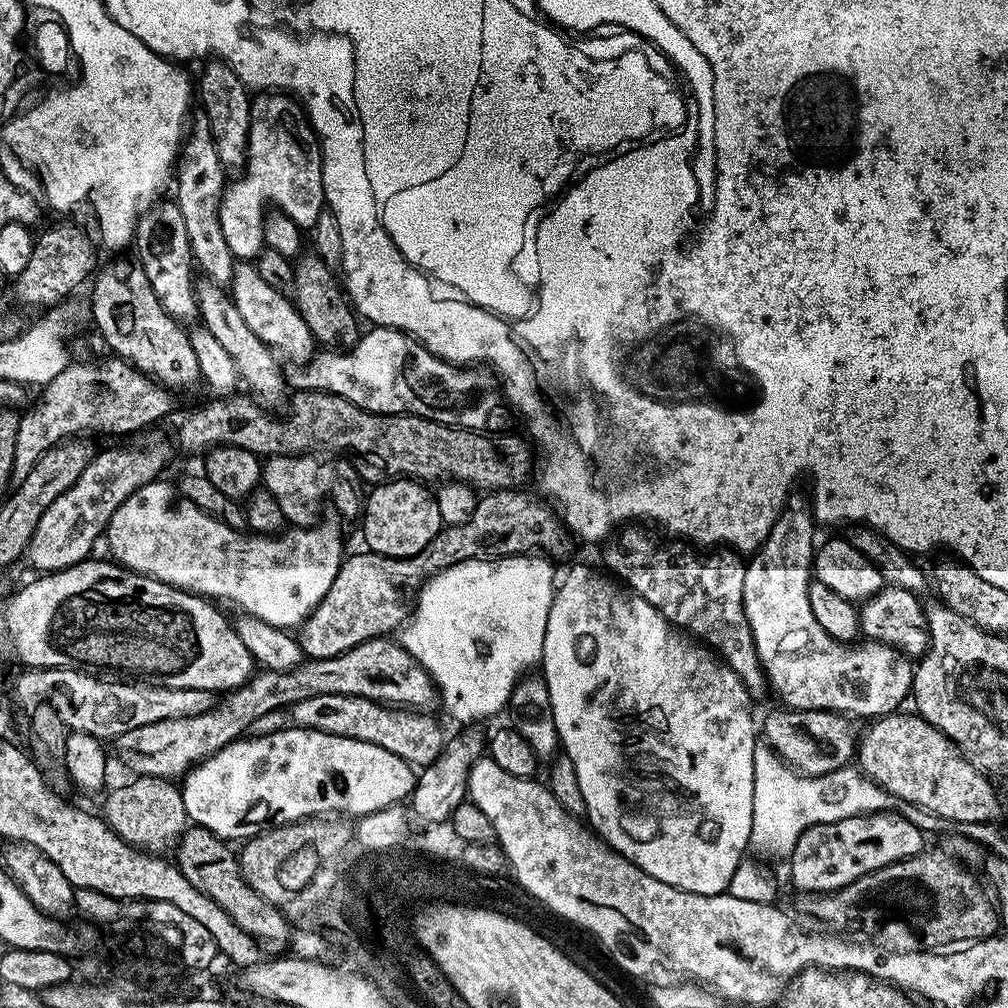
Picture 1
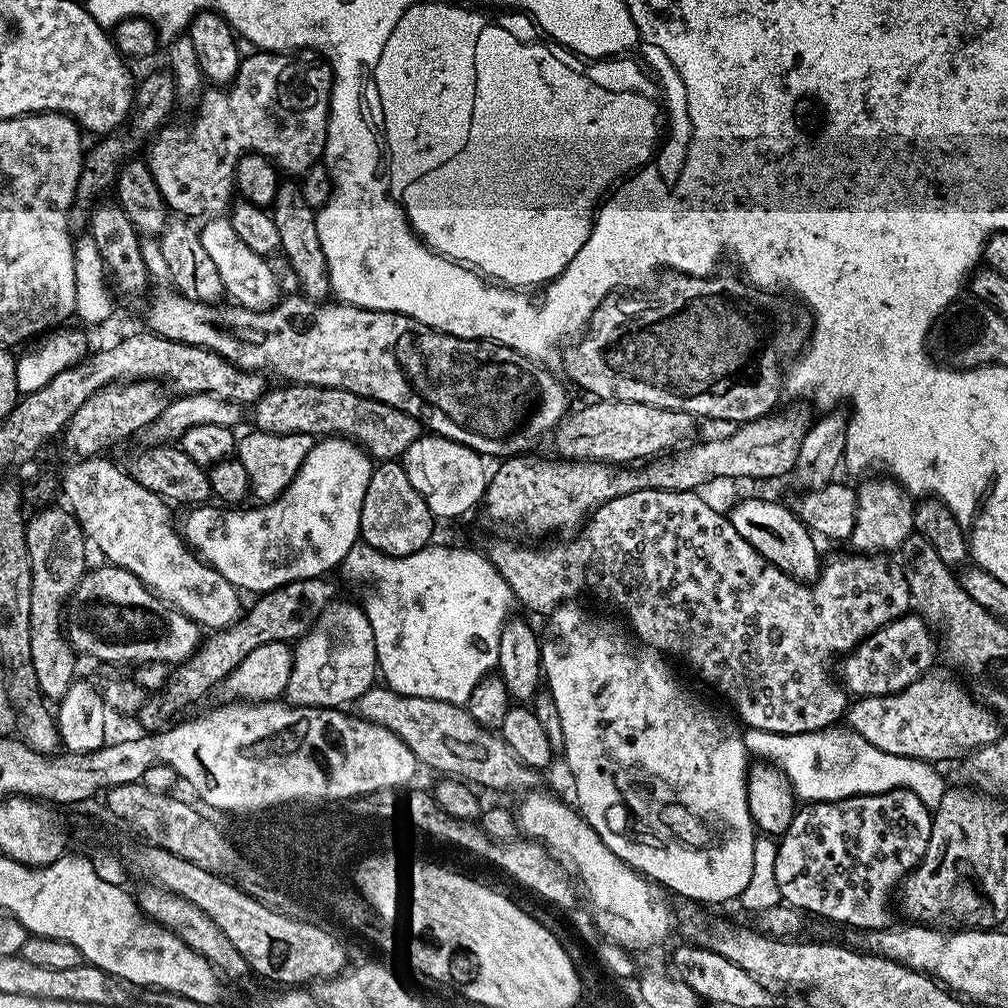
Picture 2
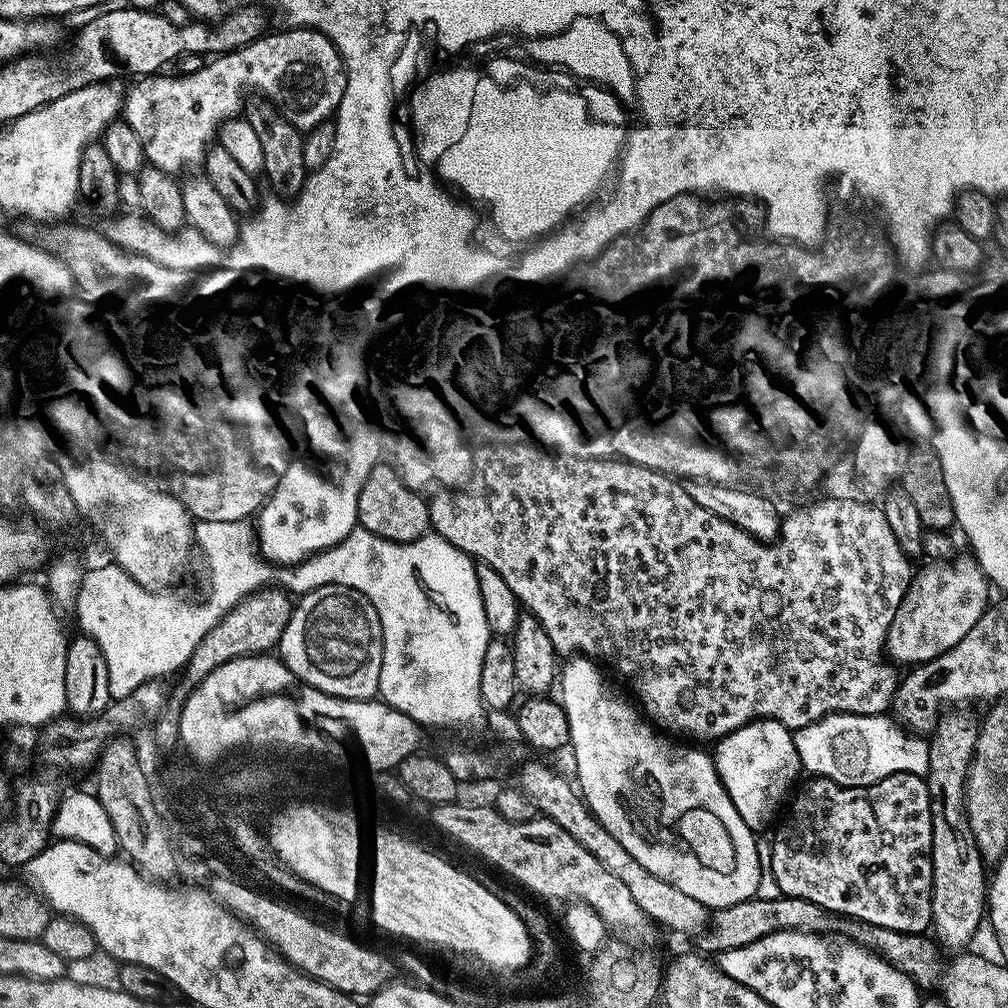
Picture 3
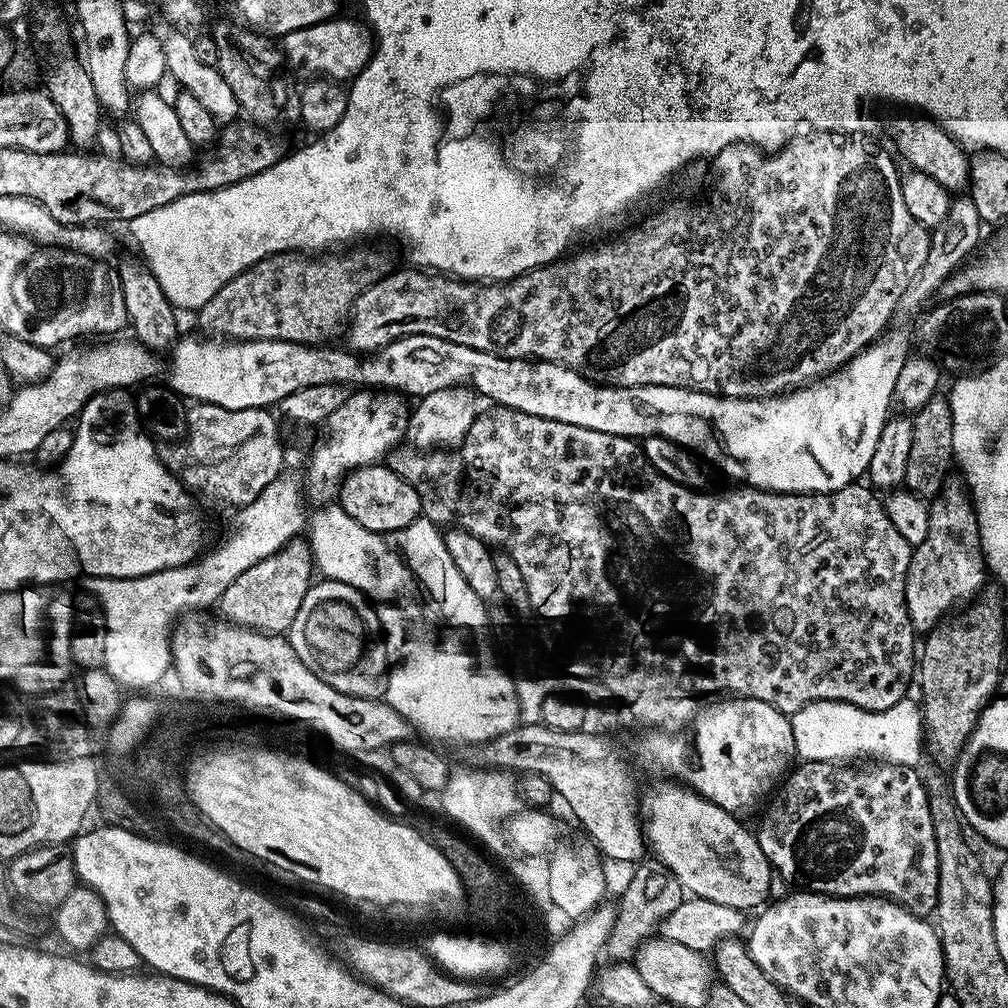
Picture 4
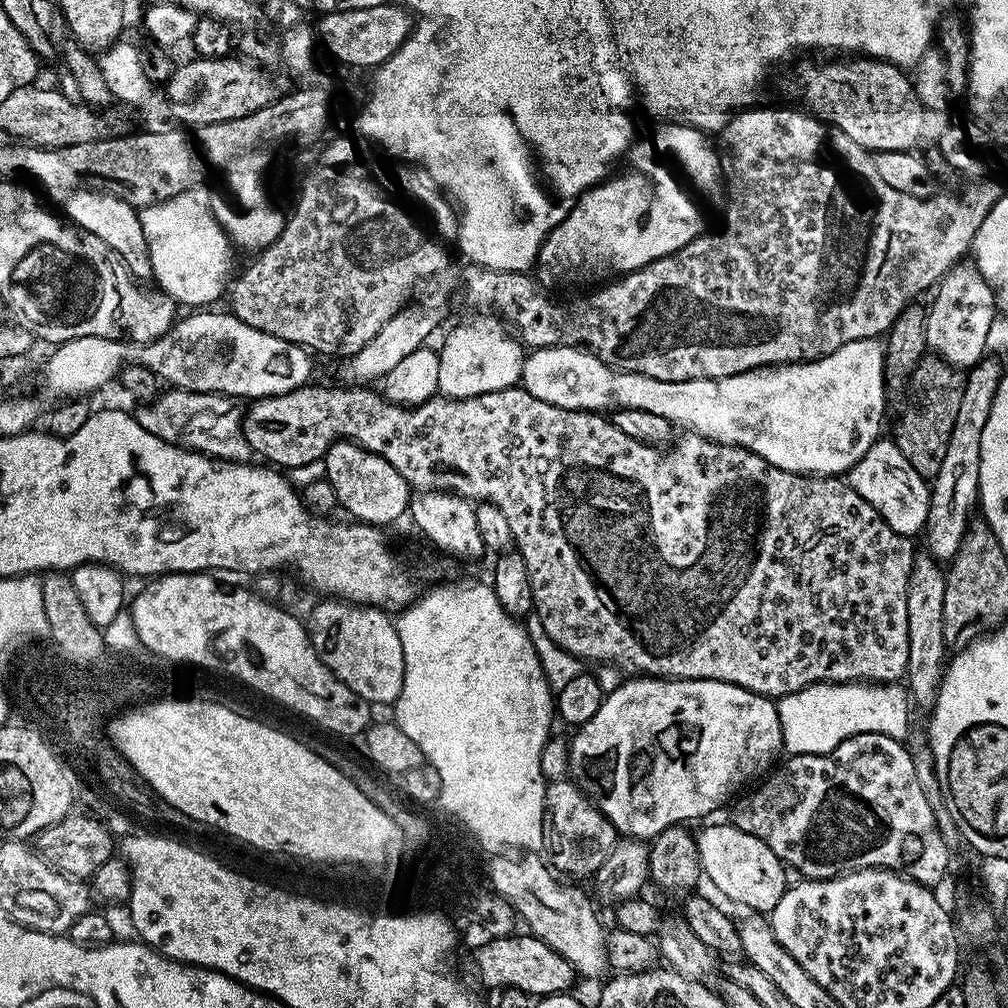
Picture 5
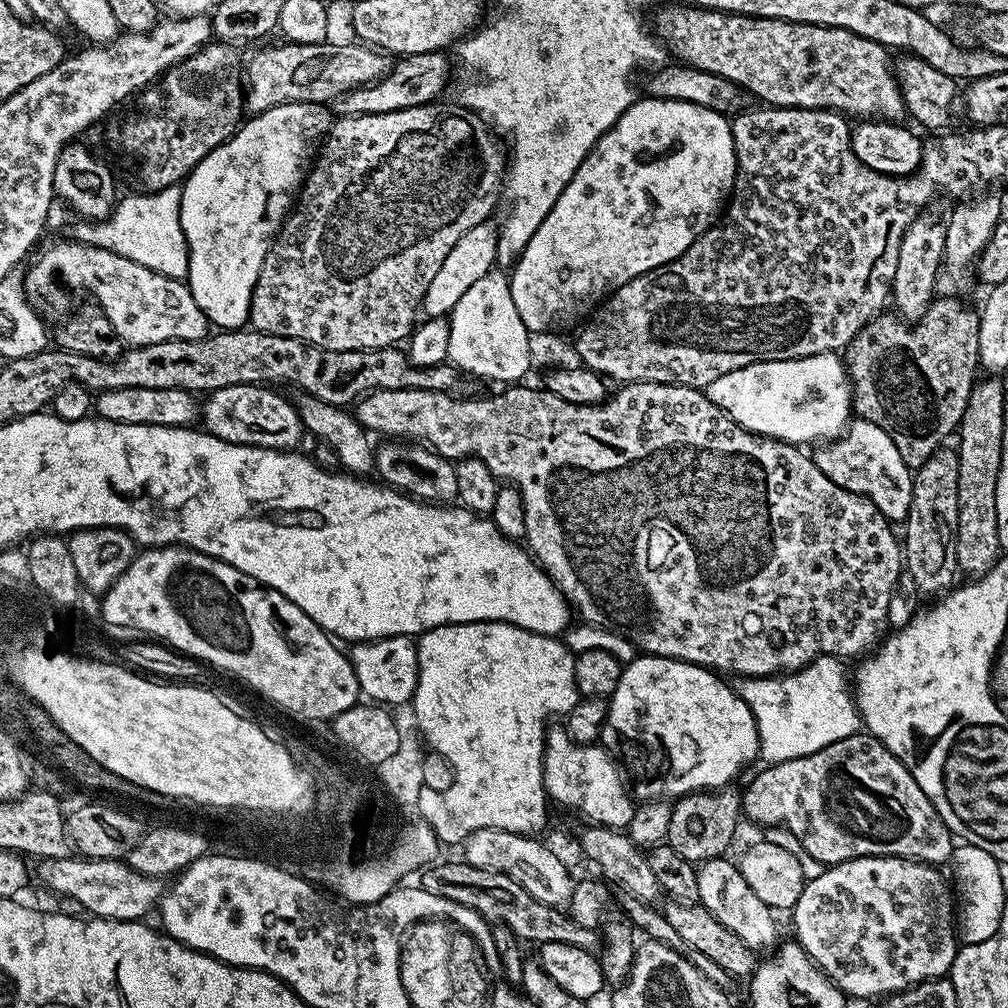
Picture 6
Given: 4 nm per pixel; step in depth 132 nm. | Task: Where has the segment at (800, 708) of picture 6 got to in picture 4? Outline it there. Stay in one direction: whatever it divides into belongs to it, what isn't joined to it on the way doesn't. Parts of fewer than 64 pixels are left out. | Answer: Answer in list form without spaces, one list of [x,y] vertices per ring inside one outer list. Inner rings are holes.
[[[912,698],[900,700],[894,706],[890,706],[890,710],[881,712],[871,712],[853,704],[843,704],[833,700],[819,700],[802,706],[802,710],[791,713],[790,719],[793,726],[796,756],[804,762],[810,760],[852,762],[855,761],[852,760],[855,756],[876,756],[872,758],[885,764],[901,764],[907,768],[916,768],[920,760],[920,746],[922,748],[926,742],[922,708]]]

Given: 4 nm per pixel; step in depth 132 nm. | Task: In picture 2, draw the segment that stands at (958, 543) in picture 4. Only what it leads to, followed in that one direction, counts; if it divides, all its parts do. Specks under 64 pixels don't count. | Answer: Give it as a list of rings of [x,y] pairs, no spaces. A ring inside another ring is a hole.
[[[905,614],[897,620],[892,620],[872,636],[868,636],[856,649],[843,657],[844,665],[840,668],[839,679],[843,687],[853,697],[862,696],[893,696],[894,693],[902,691],[910,682],[914,682],[919,676],[933,667],[932,659],[938,656],[938,644],[927,624],[918,614]]]

